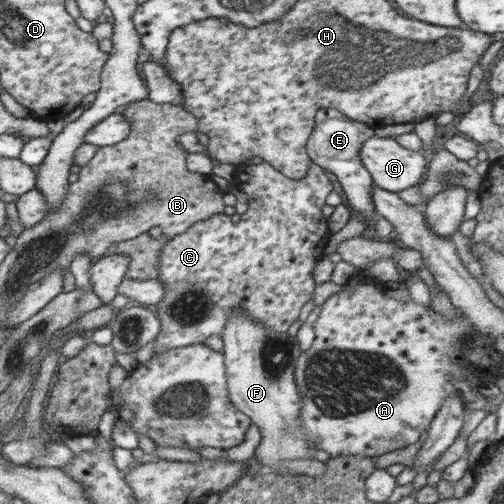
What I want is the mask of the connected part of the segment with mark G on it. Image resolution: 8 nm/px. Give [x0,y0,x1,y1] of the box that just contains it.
[360,136,428,193]

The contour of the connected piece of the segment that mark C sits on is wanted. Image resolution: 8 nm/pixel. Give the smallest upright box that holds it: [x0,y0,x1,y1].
[134,161,334,363]

